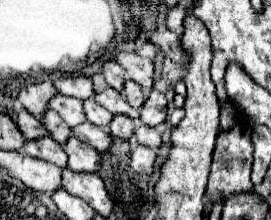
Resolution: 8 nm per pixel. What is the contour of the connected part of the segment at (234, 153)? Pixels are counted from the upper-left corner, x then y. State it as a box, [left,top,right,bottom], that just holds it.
[207,126,253,202]

